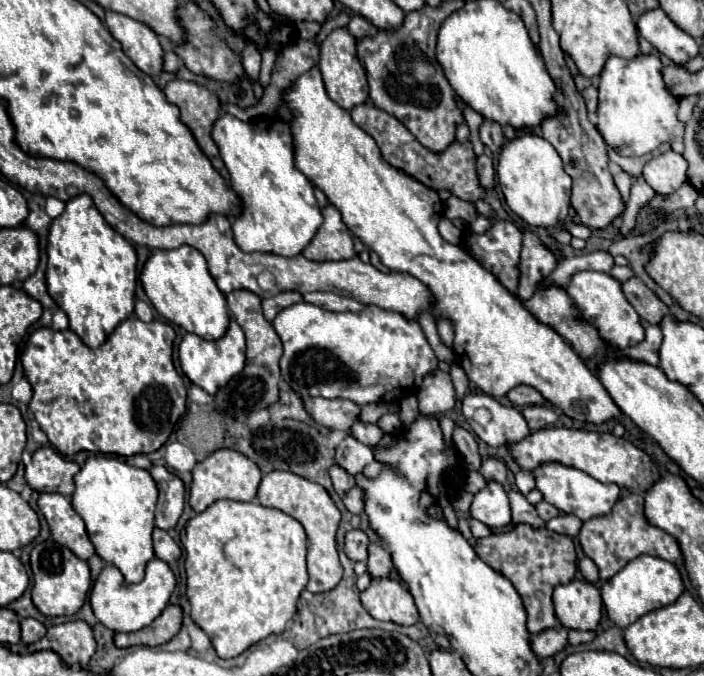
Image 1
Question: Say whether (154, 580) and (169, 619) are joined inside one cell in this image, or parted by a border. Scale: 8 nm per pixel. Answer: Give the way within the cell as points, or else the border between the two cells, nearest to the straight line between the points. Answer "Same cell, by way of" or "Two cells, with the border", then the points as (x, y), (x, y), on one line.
Two cells, with the border (115, 633), (130, 633), (142, 630), (142, 628), (154, 622), (169, 603)

